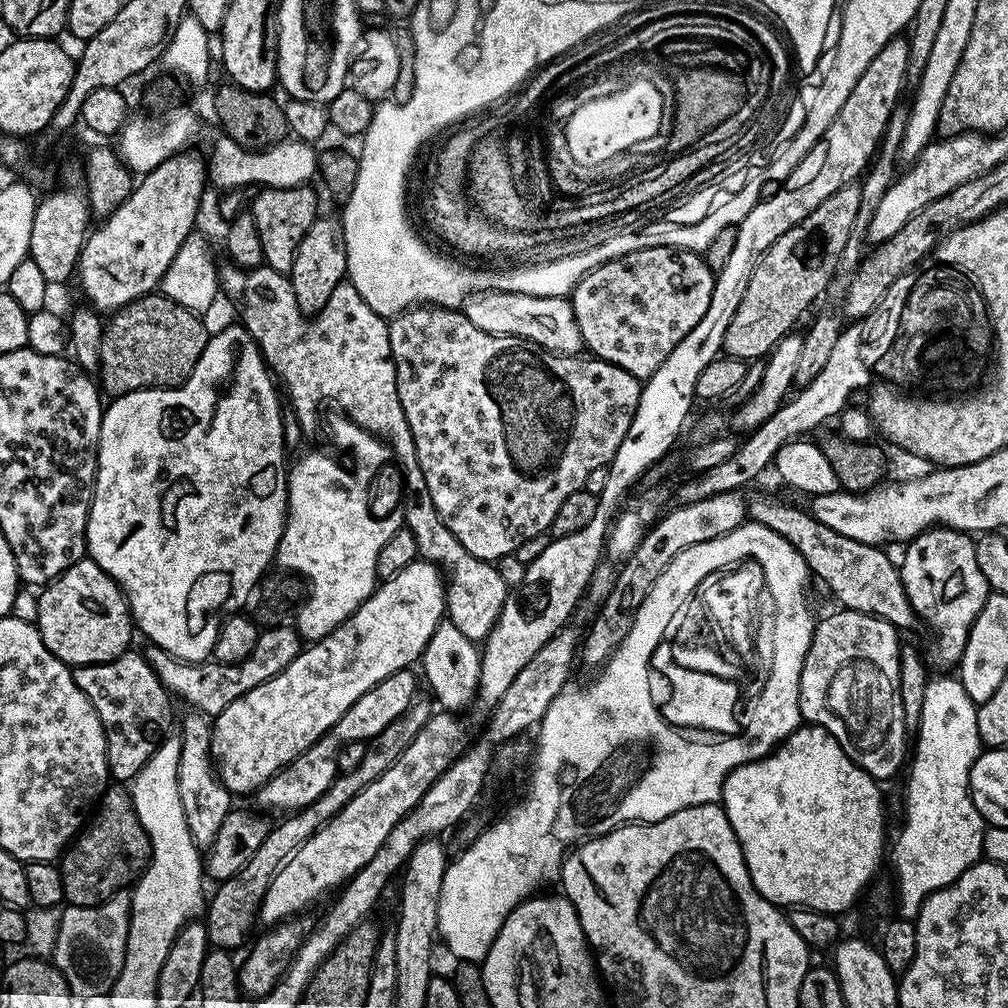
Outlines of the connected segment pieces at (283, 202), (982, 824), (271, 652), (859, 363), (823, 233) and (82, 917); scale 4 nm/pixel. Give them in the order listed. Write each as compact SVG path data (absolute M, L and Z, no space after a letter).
M301 186L299 188L264 188L257 196L253 195L250 200L250 211L254 222L258 226L258 238L262 238L262 254L264 255L264 264L274 269L275 272L291 273L294 266L294 258L302 238L310 230L310 226L318 218L316 212L316 192L312 186Z
M929 679L906 788L906 818L894 846L899 915L914 920L929 894L956 881L983 857L986 821L970 794L969 774L982 753L977 705L959 679Z
M280 624L277 628L264 628L260 634L260 640L254 646L254 650L242 662L237 664L222 664L218 660L209 659L207 662L192 664L188 660L179 660L171 656L166 650L162 650L158 645L149 643L148 649L143 649L143 656L148 660L148 664L154 670L156 675L165 688L173 697L185 700L197 713L203 714L209 718L215 718L230 706L238 698L242 698L250 690L262 686L262 682L270 682L302 650L302 637L295 627Z
M892 289L883 296L878 306L868 316L864 316L863 319L855 321L848 325L841 331L837 341L837 345L833 347L833 353L830 354L829 361L822 366L822 370L815 375L814 379L805 388L799 389L793 397L788 401L785 401L772 416L768 417L757 428L752 430L743 440L737 445L736 450L730 458L723 460L720 464L714 466L714 468L708 469L708 471L699 473L692 476L694 478L686 481L680 485L676 492L675 501L678 504L689 504L690 502L702 501L703 498L713 497L714 494L734 492L744 489L743 487L754 481L768 466L775 461L778 450L788 441L797 439L798 437L808 434L808 431L818 427L826 420L832 418L835 419L842 413L844 408L849 403L849 396L852 392L866 386L871 385L870 378L873 379L873 371L870 363L876 363L880 360L882 354L889 352L893 345L896 343L900 327L902 325L902 310L905 309L907 295L905 293L899 293L897 289Z
M848 184L830 194L818 210L802 218L798 226L786 230L786 234L762 254L758 266L754 266L754 274L750 274L746 294L742 294L742 302L738 302L738 310L734 318L730 318L730 326L726 326L723 355L759 361L796 328L796 319L827 292L846 238L850 238L850 230L858 218L859 202L860 184Z
M127 891L116 892L100 904L74 904L65 909L56 928L56 945L52 948L54 966L66 978L68 989L77 1001L100 996L103 992L105 995L119 978L126 958L132 917L131 895Z

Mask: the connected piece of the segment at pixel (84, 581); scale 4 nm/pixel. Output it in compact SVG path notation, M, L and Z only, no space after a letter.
M91 558L74 562L39 593L35 623L50 654L69 666L110 662L129 651L132 632L134 636L134 621L124 593Z

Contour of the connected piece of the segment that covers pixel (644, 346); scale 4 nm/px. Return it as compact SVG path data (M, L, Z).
M643 248L601 264L593 272L587 272L570 293L583 347L593 357L634 374L643 382L666 362L666 354L698 326L702 314L706 314L706 306L710 306L715 281L716 277L701 253L678 248Z

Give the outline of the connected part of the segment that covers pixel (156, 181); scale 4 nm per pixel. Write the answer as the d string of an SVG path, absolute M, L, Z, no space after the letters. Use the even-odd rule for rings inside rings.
M185 150L178 153L177 156L166 158L166 162L162 162L158 166L154 166L154 170L143 173L139 177L138 183L133 187L132 193L126 198L126 202L122 202L122 206L118 206L118 210L114 210L108 216L103 217L101 228L96 227L89 231L88 238L84 242L84 249L80 252L80 262L78 265L78 280L80 276L80 288L84 291L84 296L89 305L95 311L101 314L111 314L118 308L124 308L131 300L136 300L140 296L147 296L159 285L160 279L166 274L166 270L170 266L170 262L174 262L174 254L178 254L178 250L182 246L182 242L186 242L188 235L197 227L196 215L200 212L200 199L204 196L204 184L206 188L206 160L202 155L195 156L195 151Z

